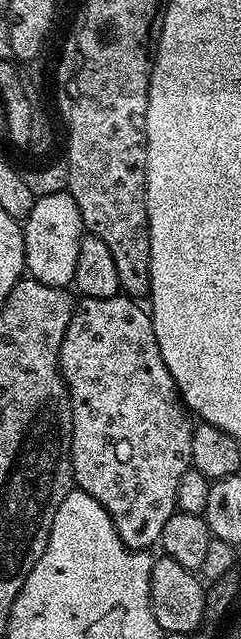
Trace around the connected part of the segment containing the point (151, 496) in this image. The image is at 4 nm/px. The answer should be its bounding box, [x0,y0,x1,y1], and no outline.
[59,294,193,551]

